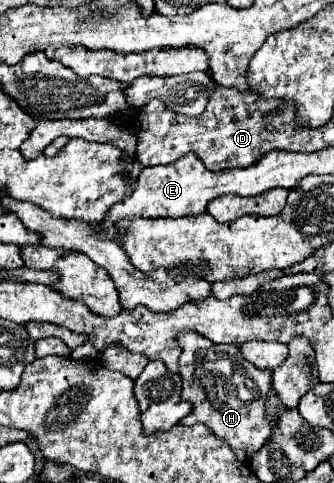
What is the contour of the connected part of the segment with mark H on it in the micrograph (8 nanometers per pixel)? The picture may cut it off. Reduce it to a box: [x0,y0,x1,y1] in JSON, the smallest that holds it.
[179,332,273,460]

